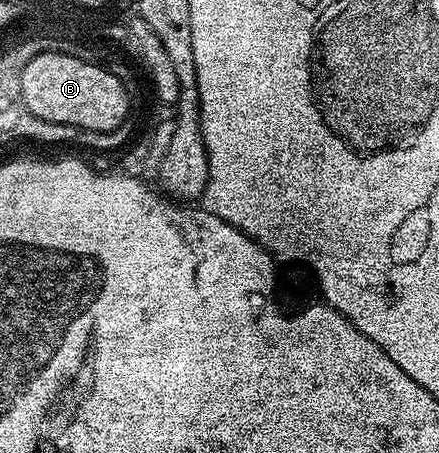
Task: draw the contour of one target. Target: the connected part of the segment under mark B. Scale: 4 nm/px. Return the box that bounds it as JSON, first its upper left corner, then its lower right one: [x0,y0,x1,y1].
[21,51,131,133]

